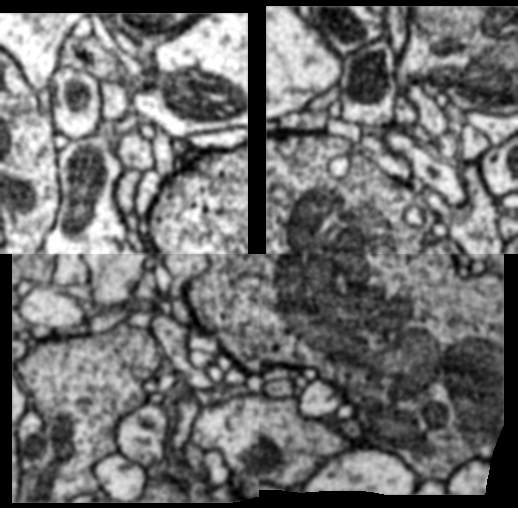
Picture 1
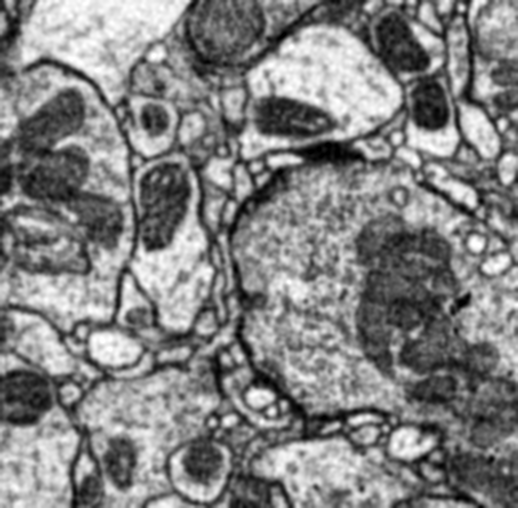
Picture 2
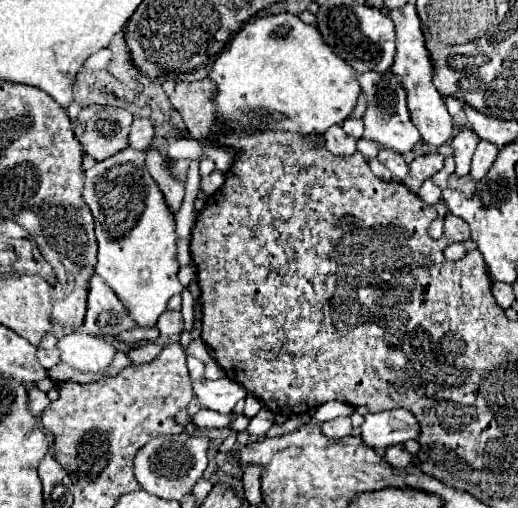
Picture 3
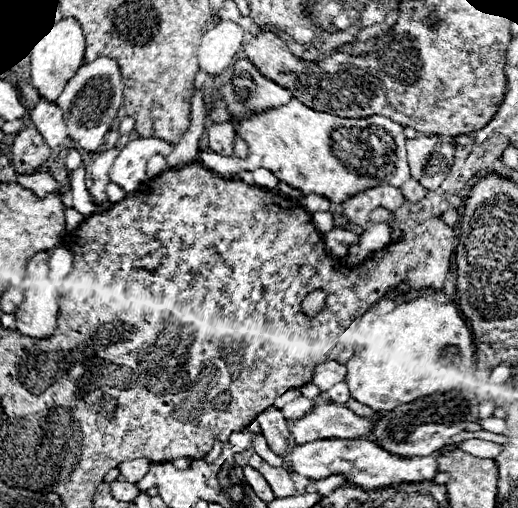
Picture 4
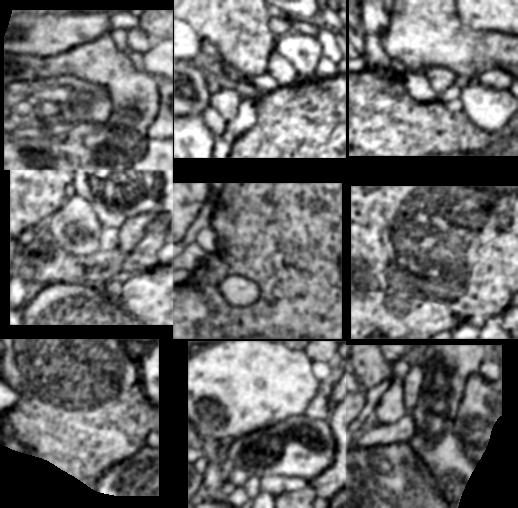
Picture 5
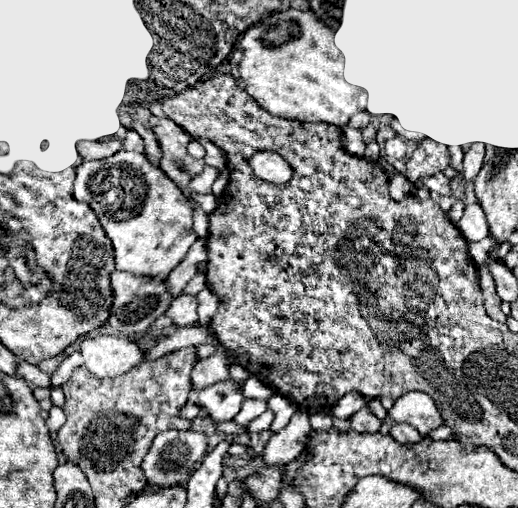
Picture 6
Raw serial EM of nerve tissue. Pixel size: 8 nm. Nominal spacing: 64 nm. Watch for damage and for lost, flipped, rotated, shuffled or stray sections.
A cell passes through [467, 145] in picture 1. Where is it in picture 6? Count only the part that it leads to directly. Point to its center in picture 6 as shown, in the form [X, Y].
[472, 166]

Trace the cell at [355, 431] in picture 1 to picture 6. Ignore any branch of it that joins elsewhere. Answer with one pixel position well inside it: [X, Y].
[404, 433]

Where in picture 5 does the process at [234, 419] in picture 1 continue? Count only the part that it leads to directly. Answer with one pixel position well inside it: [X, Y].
[425, 31]

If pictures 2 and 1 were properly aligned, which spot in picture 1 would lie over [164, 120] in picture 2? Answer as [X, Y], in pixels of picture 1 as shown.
[84, 98]

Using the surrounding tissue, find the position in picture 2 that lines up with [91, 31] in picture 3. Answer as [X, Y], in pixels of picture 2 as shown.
[141, 27]

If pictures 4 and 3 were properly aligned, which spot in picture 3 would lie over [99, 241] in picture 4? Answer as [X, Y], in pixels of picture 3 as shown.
[294, 389]

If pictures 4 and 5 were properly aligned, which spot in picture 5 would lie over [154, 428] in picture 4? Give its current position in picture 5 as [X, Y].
[486, 281]

